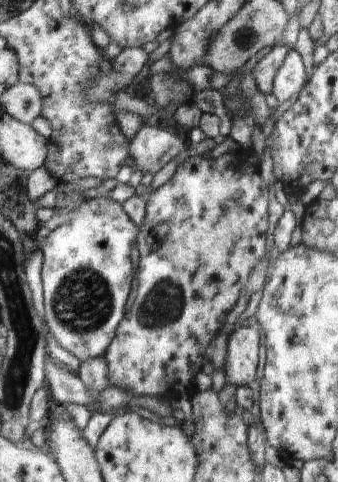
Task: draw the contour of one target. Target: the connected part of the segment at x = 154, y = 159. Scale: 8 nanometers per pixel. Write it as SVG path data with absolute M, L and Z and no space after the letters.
M156 122L152 126L141 125L129 144L129 156L144 174L160 171L164 165L186 148L185 142L178 137L174 130L158 128Z

